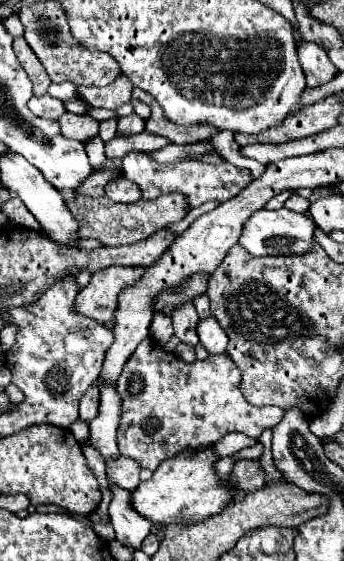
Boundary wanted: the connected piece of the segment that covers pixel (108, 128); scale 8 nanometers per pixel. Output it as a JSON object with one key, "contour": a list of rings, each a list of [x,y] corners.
{"contour":[[[104,119],[104,121],[100,121],[100,137],[102,137],[104,143],[108,143],[110,139],[114,139],[116,123],[118,123],[118,119]]]}

